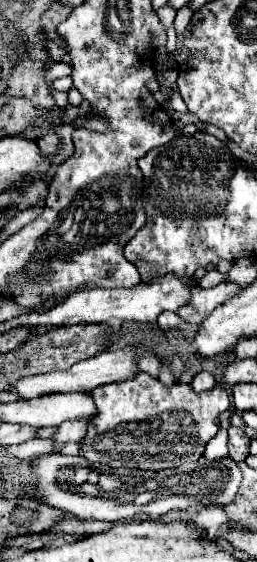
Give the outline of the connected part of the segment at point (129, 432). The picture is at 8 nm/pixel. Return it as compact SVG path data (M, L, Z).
M139 372L131 380L113 382L99 386L91 392L99 414L89 422L85 438L81 444L81 454L93 464L107 464L111 468L131 468L131 470L163 470L175 468L187 462L195 462L201 454L205 444L217 434L219 430L219 412L227 410L227 390L213 388L201 394L193 392L189 384L173 384L171 388L163 386L159 380L149 378L149 374Z

